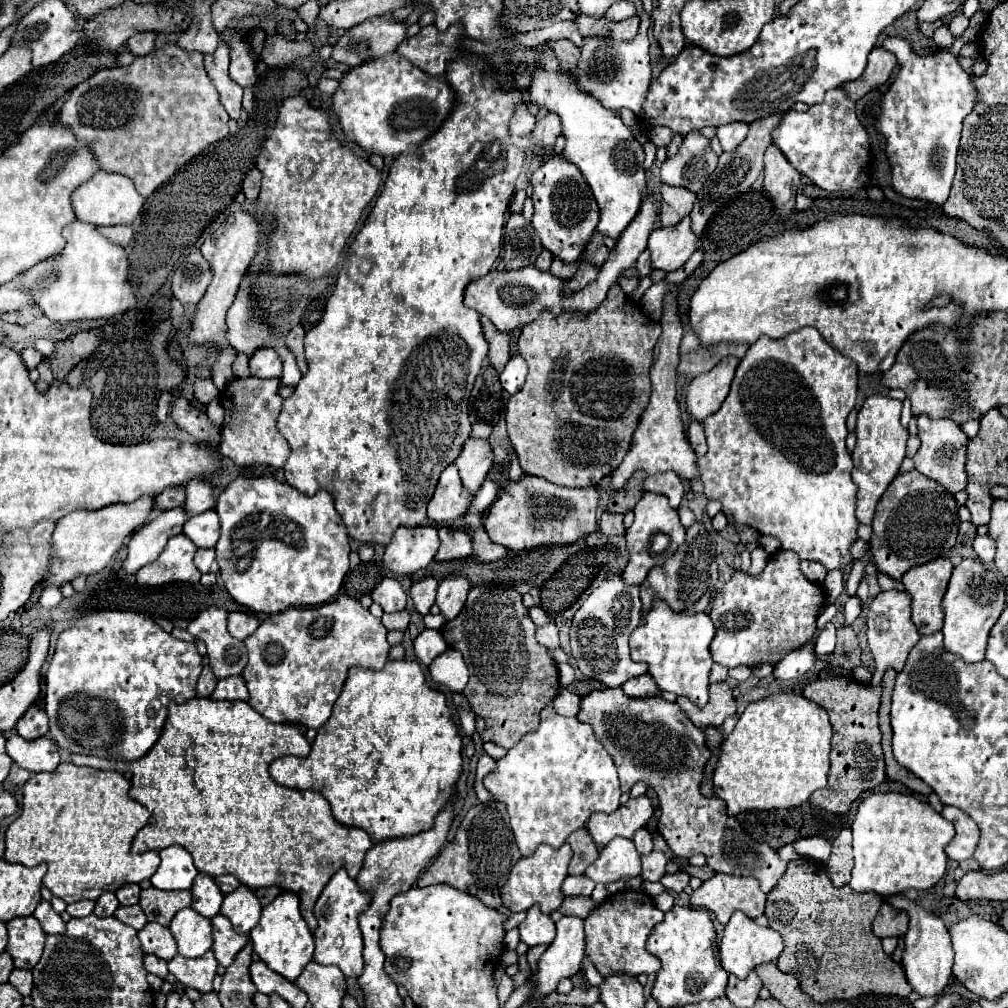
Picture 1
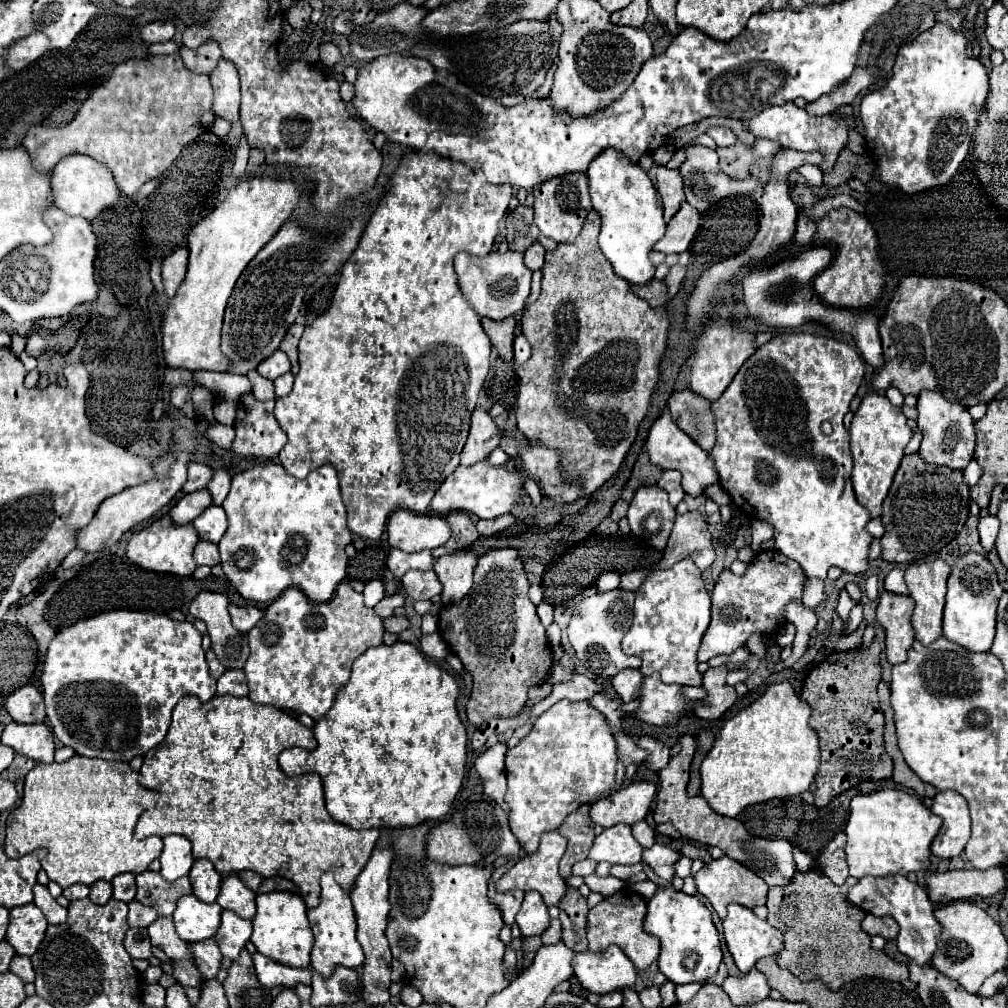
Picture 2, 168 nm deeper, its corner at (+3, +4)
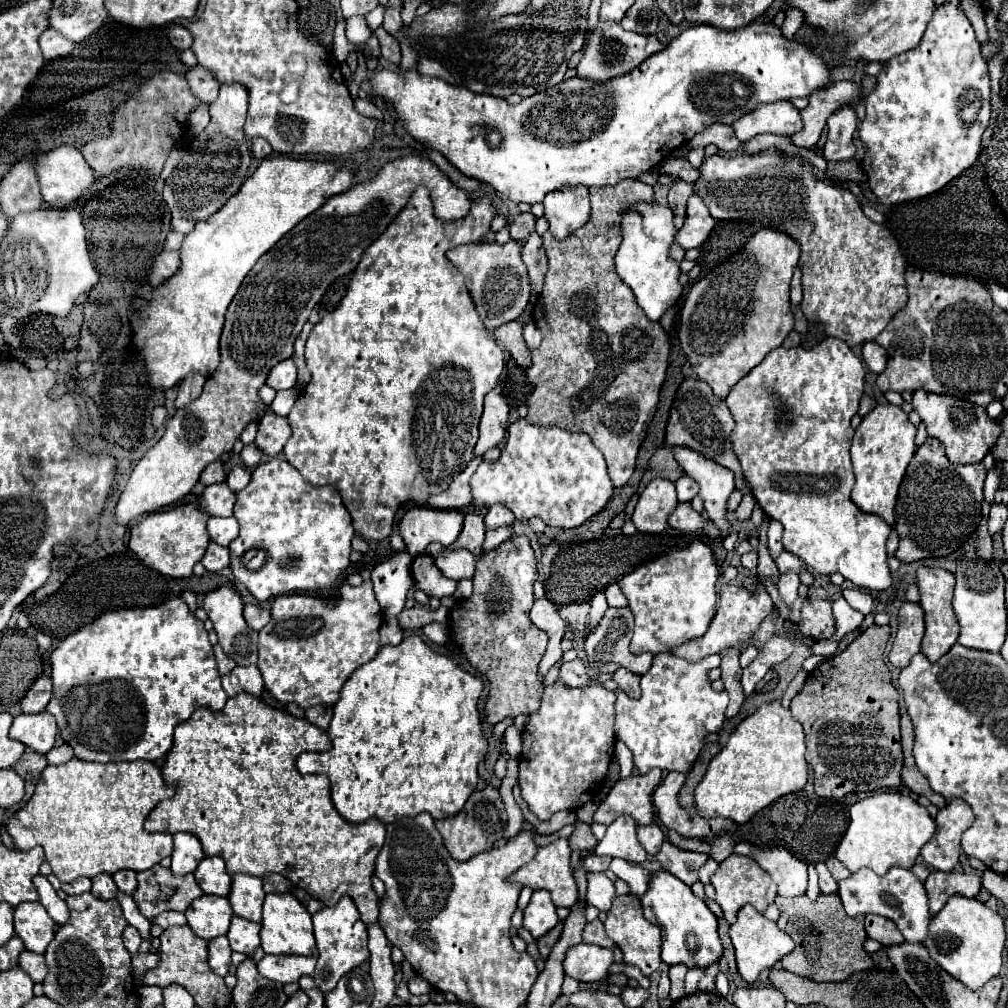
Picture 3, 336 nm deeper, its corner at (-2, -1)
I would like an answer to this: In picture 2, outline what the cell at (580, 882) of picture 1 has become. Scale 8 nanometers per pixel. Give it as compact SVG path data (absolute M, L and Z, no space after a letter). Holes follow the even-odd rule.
M581 860L581 862L577 862L575 866L573 866L573 876L589 876L589 874L593 874L593 870L595 870L595 862L591 862L591 860Z

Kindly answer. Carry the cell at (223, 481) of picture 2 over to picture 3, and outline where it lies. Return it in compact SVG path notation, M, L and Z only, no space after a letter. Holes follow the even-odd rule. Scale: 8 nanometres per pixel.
M236 465L236 467L230 471L226 483L228 483L228 487L230 487L232 491L242 491L242 489L250 483L250 471L246 471L244 467Z

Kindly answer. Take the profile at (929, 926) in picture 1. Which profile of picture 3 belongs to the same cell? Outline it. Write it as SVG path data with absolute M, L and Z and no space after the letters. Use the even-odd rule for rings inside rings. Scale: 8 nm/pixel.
M892 867L886 875L876 875L870 869L860 869L850 877L838 881L838 895L842 899L844 911L850 917L856 917L858 913L876 913L880 917L892 919L908 943L924 943L928 935L928 923L932 917L928 911L924 885L912 871Z

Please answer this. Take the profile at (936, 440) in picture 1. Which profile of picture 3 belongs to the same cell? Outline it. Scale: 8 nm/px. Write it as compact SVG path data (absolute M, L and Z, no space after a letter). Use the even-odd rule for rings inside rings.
M918 389L914 391L910 405L920 415L928 435L944 443L946 455L954 465L980 463L986 457L986 453L994 447L998 435L1002 433L1000 423L986 415L986 407L978 407L976 403L966 403L964 399L954 399L950 395L936 395Z

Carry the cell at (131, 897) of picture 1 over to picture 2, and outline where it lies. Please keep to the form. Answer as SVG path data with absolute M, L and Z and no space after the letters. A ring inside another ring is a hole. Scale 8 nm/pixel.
M119 874L111 880L113 884L113 898L121 902L135 900L135 876L133 874Z

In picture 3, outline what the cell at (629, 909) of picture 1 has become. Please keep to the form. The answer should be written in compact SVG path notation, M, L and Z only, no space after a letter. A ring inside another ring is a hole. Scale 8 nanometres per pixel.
M632 893L628 895L618 895L612 899L612 909L608 911L608 919L604 921L606 933L610 935L610 939L622 949L624 953L624 961L628 965L636 965L646 977L650 977L654 971L658 971L658 967L662 965L660 959L660 927L646 921L642 915L642 905L640 899Z

